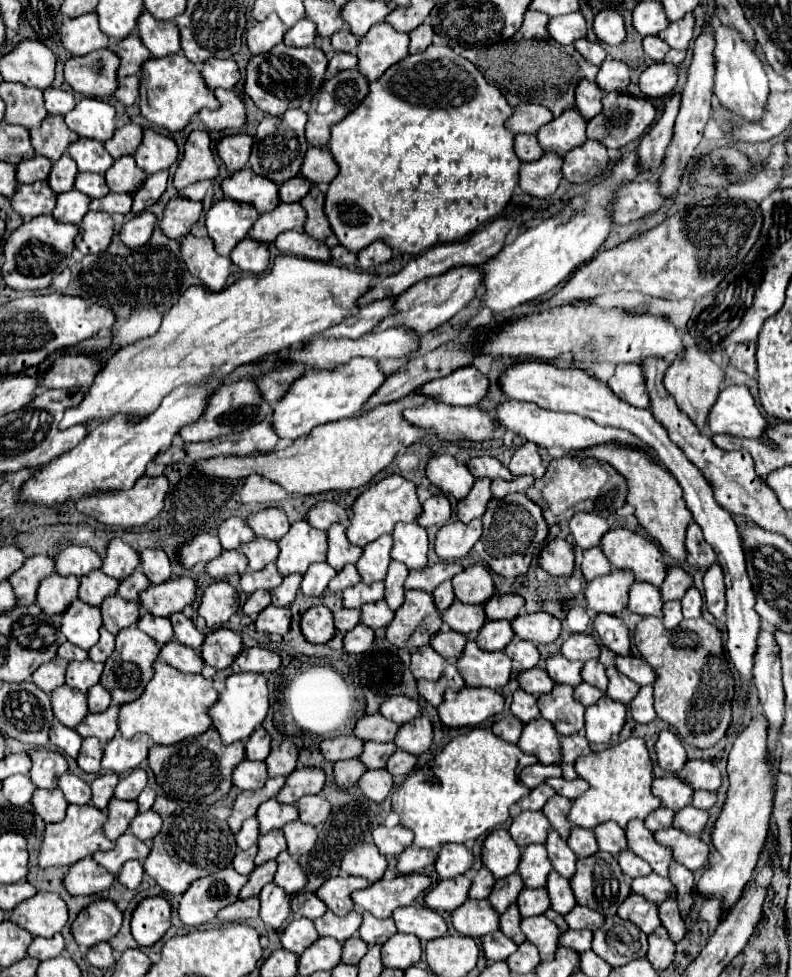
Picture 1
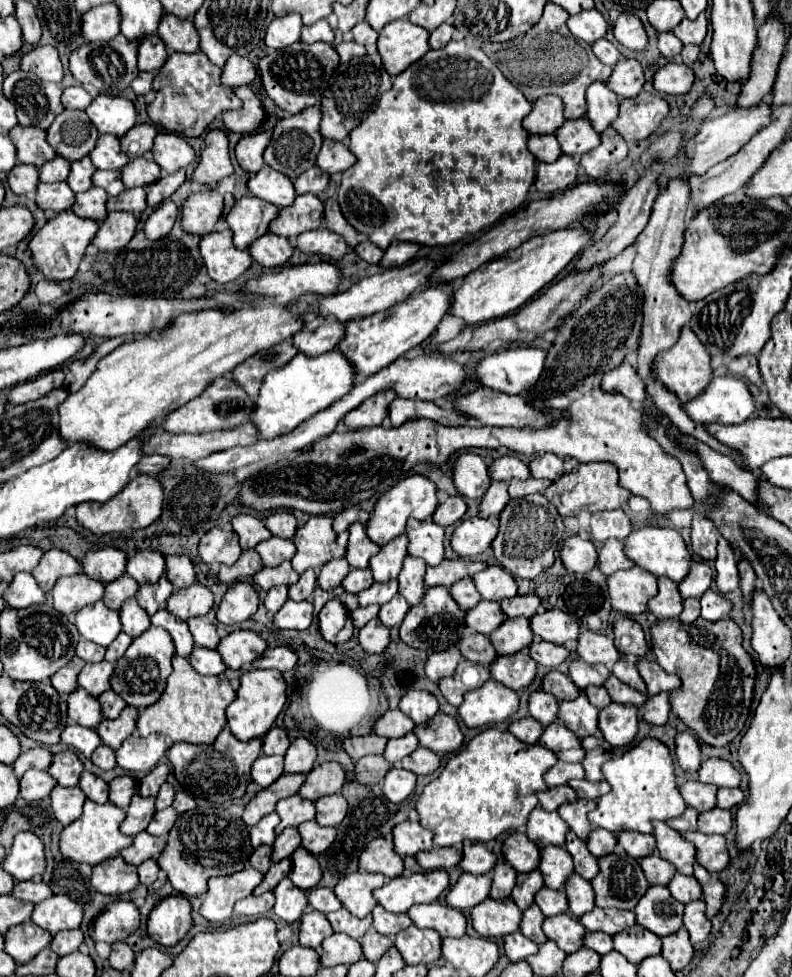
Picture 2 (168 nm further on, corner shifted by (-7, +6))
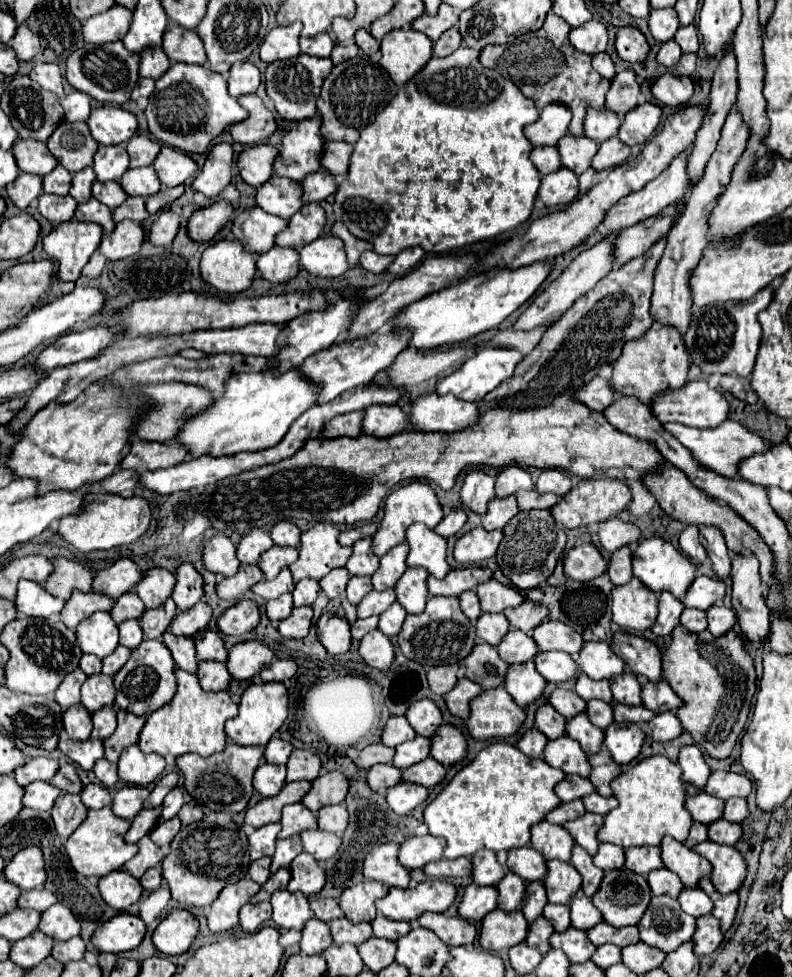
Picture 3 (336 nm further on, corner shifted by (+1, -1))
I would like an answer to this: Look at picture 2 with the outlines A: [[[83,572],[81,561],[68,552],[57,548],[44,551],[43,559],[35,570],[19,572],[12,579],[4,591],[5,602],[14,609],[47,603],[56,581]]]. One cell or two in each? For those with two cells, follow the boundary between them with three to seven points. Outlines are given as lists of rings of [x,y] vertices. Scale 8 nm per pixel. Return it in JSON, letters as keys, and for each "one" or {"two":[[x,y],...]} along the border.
{"A":{"two":[[31,573],[35,581],[49,594]]}}

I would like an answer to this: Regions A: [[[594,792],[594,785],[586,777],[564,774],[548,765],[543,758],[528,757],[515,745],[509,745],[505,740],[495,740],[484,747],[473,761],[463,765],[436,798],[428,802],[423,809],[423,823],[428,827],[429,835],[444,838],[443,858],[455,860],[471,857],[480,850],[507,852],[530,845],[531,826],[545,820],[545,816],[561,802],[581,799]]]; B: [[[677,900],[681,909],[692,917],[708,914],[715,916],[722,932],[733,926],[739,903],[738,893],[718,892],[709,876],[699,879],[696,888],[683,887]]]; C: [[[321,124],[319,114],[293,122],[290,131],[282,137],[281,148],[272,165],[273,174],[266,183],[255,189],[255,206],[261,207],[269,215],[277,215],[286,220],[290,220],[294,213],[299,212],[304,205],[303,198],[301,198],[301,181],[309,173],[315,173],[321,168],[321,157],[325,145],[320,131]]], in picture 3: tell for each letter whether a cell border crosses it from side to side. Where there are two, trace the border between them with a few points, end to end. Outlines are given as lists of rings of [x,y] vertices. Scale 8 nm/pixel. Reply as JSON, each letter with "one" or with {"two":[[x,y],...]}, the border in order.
{"A":{"two":[[565,774],[554,787],[555,794],[560,802]]},"B":{"two":[[697,885],[711,901],[711,913]]},"C":{"two":[[273,174],[275,173],[278,176],[300,182]]}}

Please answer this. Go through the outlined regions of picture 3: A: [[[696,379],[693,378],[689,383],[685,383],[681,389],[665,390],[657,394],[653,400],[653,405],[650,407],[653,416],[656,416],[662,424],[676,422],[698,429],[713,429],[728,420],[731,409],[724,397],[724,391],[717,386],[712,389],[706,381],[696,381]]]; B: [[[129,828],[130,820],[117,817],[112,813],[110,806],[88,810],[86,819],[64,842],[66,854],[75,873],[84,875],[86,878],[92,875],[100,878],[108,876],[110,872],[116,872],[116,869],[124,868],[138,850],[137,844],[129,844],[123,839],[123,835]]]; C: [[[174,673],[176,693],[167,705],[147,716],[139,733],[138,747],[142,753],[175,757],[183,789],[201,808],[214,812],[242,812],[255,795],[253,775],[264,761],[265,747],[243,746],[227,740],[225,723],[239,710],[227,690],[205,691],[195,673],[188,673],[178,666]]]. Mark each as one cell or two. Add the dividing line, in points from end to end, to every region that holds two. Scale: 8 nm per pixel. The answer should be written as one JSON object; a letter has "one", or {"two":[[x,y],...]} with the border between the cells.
{"A":"one","B":"one","C":{"two":[[227,740],[221,750],[211,755],[202,756],[196,752],[185,752],[176,758]]}}

